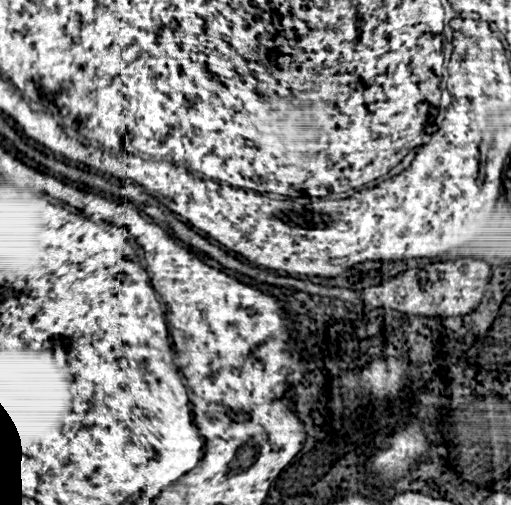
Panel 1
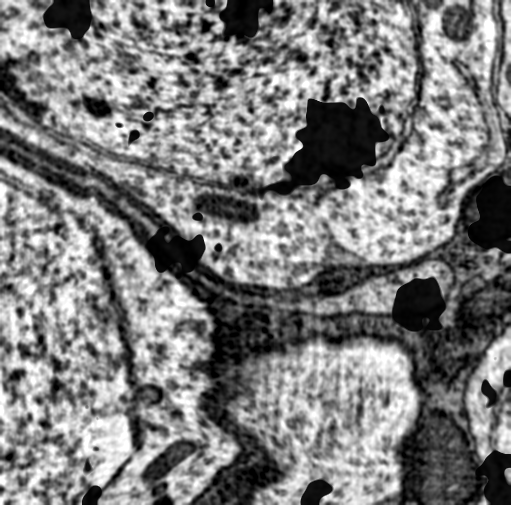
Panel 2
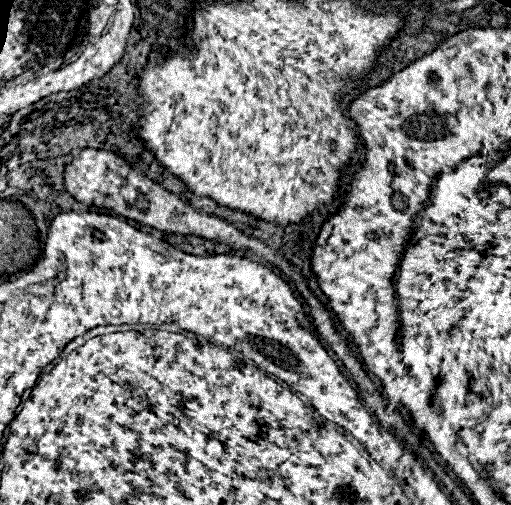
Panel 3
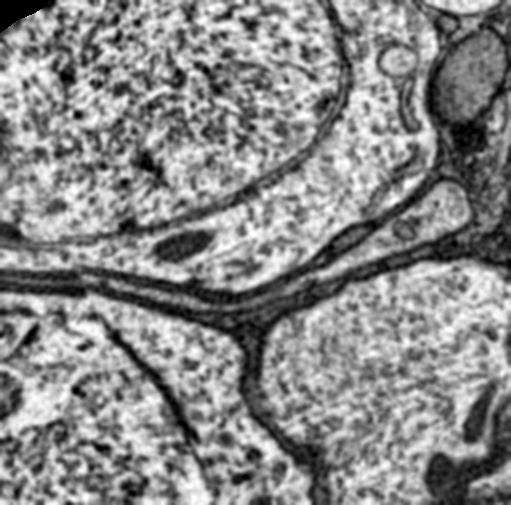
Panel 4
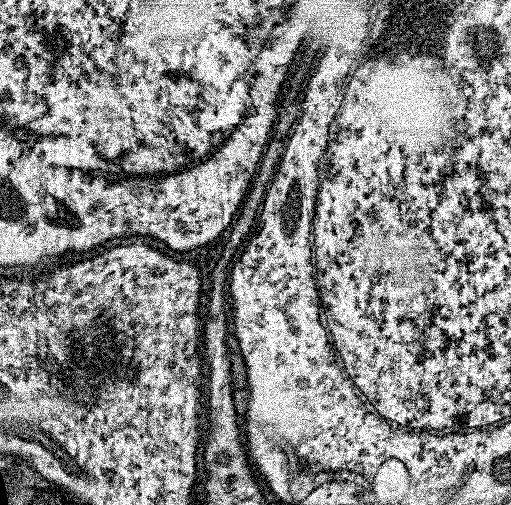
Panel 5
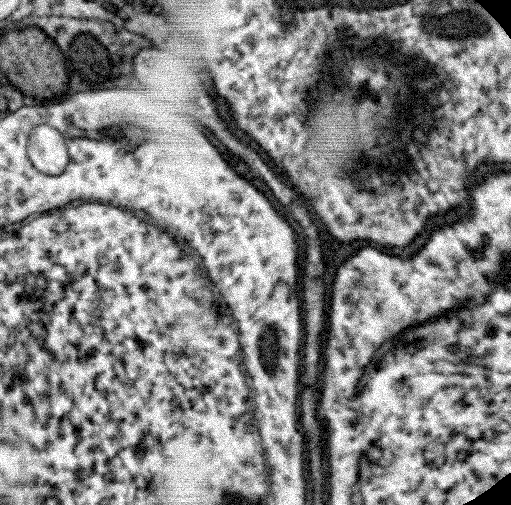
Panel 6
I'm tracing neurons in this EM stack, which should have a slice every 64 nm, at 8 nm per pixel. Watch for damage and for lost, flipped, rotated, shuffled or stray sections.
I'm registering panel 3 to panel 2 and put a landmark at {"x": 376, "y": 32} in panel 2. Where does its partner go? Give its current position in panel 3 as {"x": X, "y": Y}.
{"x": 51, "y": 434}

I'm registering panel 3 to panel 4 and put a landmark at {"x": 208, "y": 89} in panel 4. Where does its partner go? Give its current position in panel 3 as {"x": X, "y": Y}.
{"x": 167, "y": 418}

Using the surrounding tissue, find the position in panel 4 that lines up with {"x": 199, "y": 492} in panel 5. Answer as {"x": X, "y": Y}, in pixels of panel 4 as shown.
{"x": 442, "y": 244}

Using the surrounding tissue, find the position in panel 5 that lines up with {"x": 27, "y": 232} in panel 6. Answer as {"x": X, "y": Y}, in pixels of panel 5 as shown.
{"x": 450, "y": 415}

